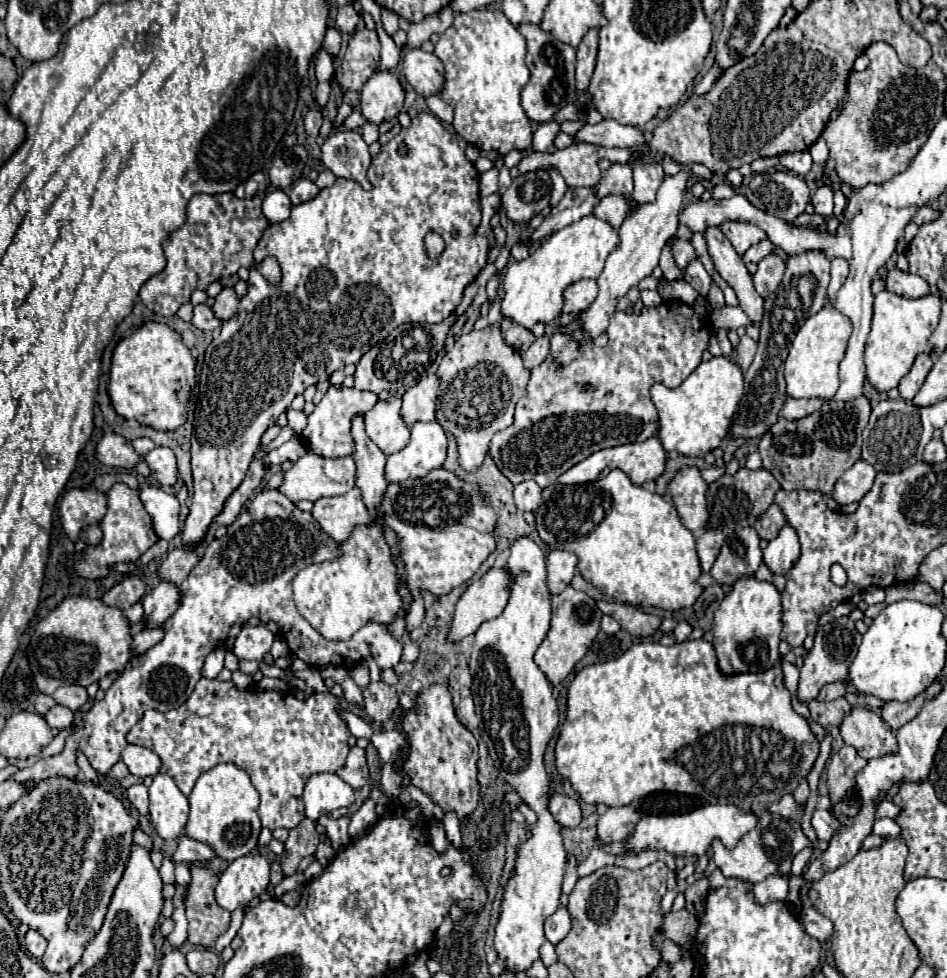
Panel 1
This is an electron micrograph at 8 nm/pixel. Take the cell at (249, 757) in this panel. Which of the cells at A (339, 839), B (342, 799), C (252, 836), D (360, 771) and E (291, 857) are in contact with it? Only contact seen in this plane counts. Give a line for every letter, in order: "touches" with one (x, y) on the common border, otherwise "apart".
A: apart
B: touches (304, 786)
C: touches (249, 778)
D: touches (344, 761)
E: touches (298, 824)

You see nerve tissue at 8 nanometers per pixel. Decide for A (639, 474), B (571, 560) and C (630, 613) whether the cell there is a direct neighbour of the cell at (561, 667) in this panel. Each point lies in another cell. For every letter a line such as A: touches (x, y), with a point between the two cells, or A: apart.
A: apart
B: touches (562, 590)
C: touches (598, 608)

